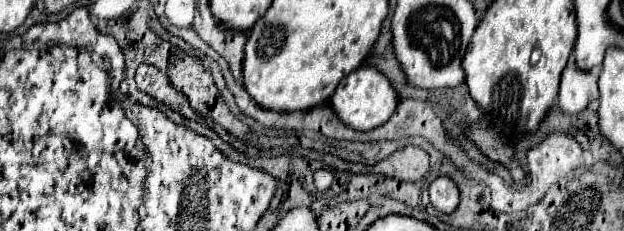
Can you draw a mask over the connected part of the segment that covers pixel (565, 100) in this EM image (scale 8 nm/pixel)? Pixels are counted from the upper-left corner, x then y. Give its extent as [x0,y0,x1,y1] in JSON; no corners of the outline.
[558,57,598,113]

